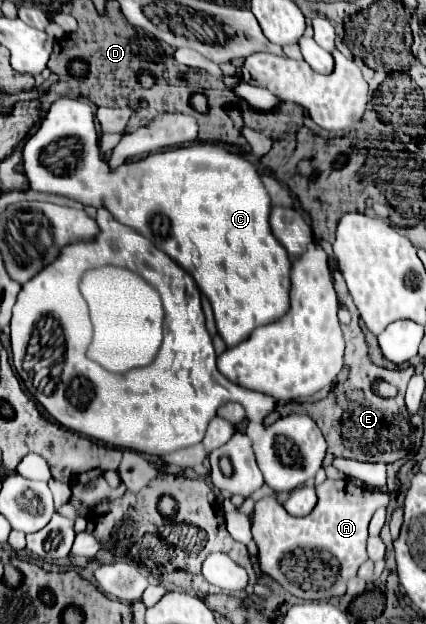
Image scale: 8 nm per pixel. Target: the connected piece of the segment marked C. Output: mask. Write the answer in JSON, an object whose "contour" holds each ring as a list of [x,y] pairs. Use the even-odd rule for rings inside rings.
{"contour":[[[59,98],[49,108],[37,134],[23,148],[23,166],[33,190],[67,196],[85,206],[109,210],[121,224],[135,228],[159,250],[169,254],[197,282],[211,300],[217,330],[225,344],[237,346],[263,324],[281,318],[289,310],[289,266],[287,250],[269,228],[271,200],[251,162],[213,144],[193,144],[149,154],[143,160],[111,168],[99,148],[93,108],[81,100]]]}

